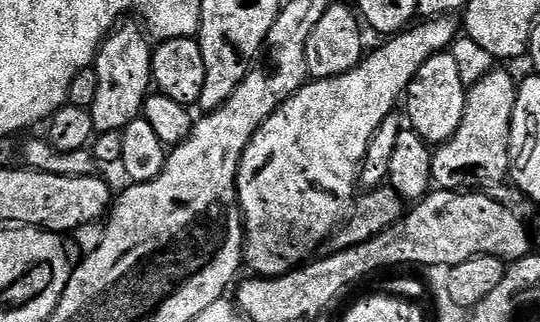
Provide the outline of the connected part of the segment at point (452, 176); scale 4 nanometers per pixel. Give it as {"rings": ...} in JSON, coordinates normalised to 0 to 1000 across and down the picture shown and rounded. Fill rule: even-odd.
{"rings":[[[900,224],[881,261],[870,264],[854,391],[822,447],[804,463],[798,503],[800,562],[820,590],[857,590],[878,559],[924,565],[946,528],[946,370],[954,339],[956,239],[939,224]]]}

